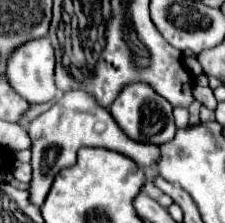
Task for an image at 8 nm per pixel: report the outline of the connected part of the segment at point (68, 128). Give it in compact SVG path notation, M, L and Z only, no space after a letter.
M81 89L77 91L67 91L61 95L61 99L43 115L39 115L37 119L31 121L29 125L29 137L33 141L33 179L31 179L31 201L35 205L41 205L51 189L51 183L55 179L55 175L63 169L63 167L71 167L77 159L77 151L81 147L105 147L105 149L113 149L119 151L127 157L131 157L133 161L139 161L139 165L145 167L155 167L159 161L159 147L157 145L143 145L139 141L131 141L131 137L127 137L119 125L115 123L115 119L111 117L109 109L101 107L95 97L91 97L91 93L83 93Z

